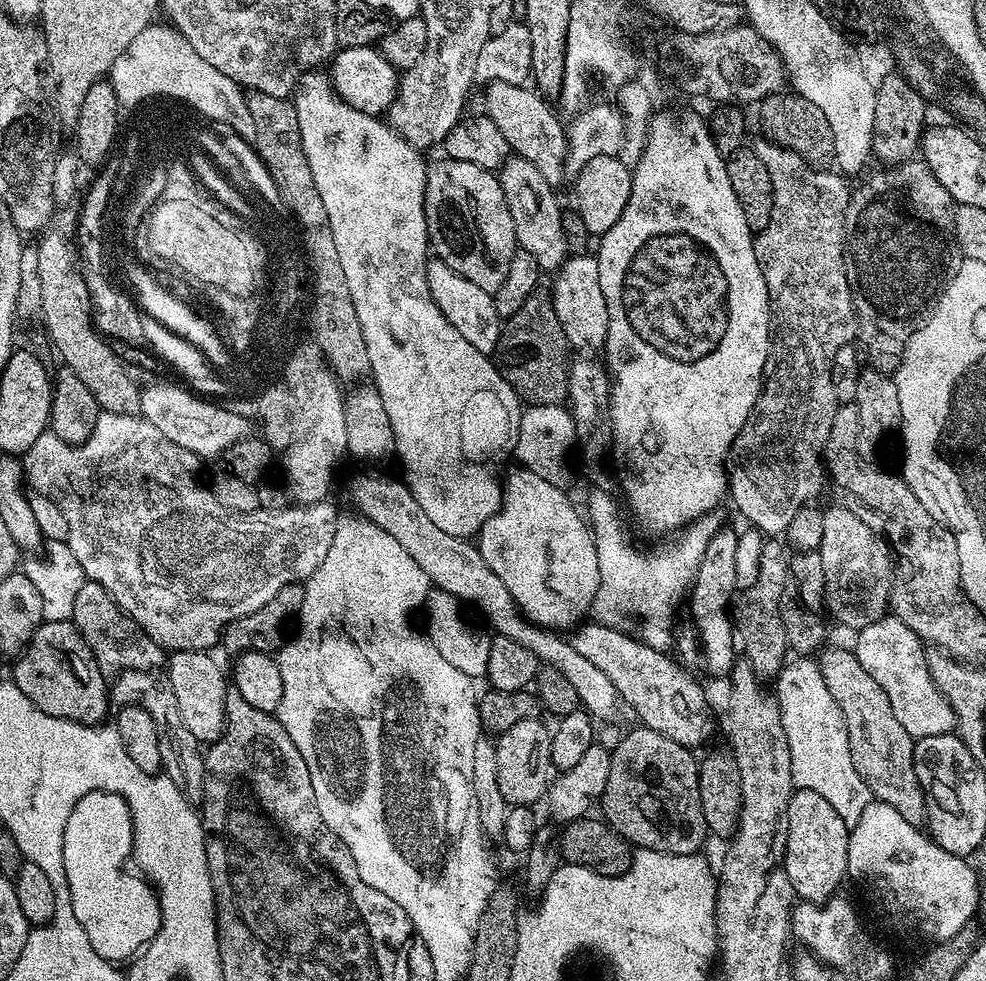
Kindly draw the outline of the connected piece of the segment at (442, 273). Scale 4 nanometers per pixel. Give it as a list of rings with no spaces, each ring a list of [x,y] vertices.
[[[439,258],[429,259],[426,282],[438,310],[442,310],[450,326],[454,326],[454,330],[458,330],[458,334],[462,334],[462,338],[474,346],[474,350],[485,354],[495,353],[496,343],[500,341],[502,318],[496,309],[493,293],[482,290],[482,286],[474,286],[470,278],[462,278],[462,274],[450,270],[450,266]]]

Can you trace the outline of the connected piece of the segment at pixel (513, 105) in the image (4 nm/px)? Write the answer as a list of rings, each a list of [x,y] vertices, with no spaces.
[[[493,82],[483,89],[485,106],[483,109],[494,122],[494,126],[502,130],[509,149],[515,155],[533,163],[542,173],[542,178],[546,178],[546,182],[560,186],[566,179],[564,160],[568,157],[568,133],[565,125],[563,123],[560,125],[555,110],[548,105],[551,103],[539,91],[529,88],[524,84]]]

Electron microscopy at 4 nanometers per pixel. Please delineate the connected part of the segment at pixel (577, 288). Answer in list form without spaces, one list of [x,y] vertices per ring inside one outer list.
[[[575,253],[557,269],[551,287],[555,314],[566,331],[569,345],[582,352],[595,352],[603,349],[609,328],[609,314],[606,311],[606,298],[603,297],[599,281],[598,264],[591,253]]]

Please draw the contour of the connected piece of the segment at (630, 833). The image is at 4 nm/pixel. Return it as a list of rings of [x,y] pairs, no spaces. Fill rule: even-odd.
[[[636,726],[633,732],[626,733],[617,742],[611,753],[610,778],[606,778],[606,790],[598,801],[599,811],[604,811],[602,816],[606,823],[637,849],[649,848],[655,852],[679,856],[699,853],[704,844],[704,836],[707,837],[709,831],[700,805],[700,765],[697,757],[692,757],[695,756],[693,749],[684,748],[674,742],[673,738],[668,738],[656,730]]]

